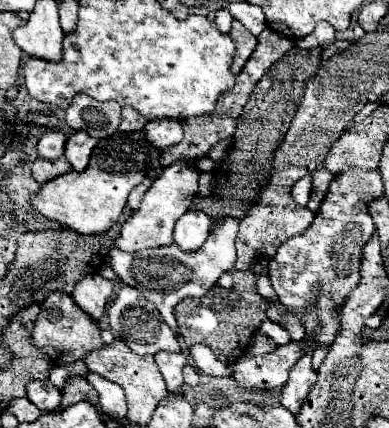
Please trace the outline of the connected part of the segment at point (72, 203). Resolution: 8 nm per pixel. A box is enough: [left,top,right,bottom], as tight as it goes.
[32,131,162,233]

